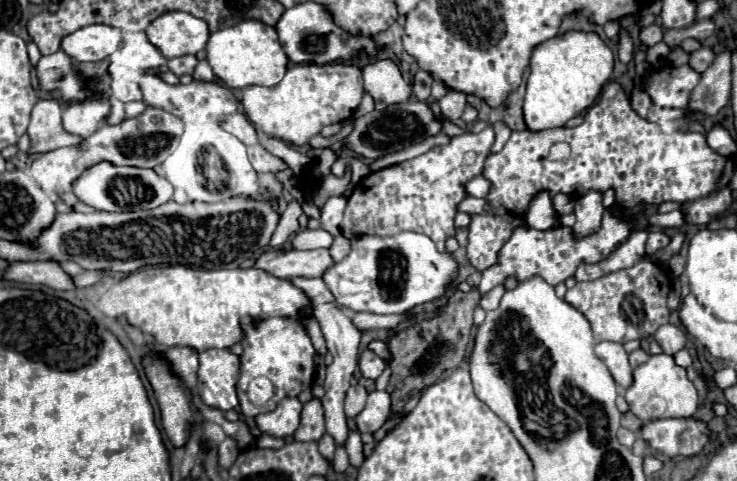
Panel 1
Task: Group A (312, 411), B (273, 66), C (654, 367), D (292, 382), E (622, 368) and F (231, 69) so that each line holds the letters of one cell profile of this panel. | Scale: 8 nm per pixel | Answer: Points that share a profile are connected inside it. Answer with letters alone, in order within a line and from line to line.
A
B F
C
D
E

